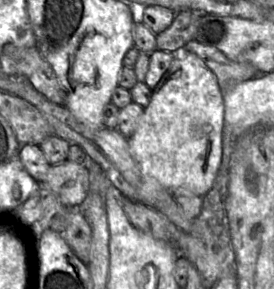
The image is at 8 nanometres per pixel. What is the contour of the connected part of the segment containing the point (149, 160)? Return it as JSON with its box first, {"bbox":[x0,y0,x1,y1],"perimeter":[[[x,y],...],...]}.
{"bbox":[127,50,224,196],"perimeter":[[[181,50],[174,54],[170,67],[151,91],[149,104],[143,108],[134,132],[127,138],[130,155],[141,175],[151,177],[163,189],[204,196],[214,183],[222,157],[224,103],[216,76],[197,55]]]}

